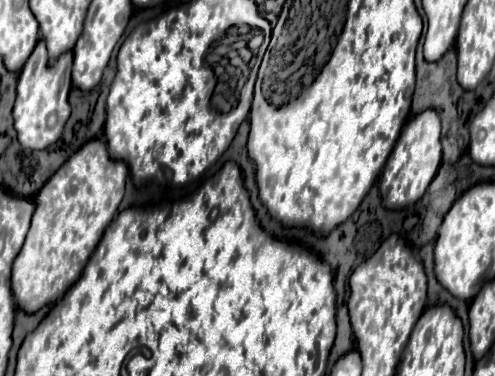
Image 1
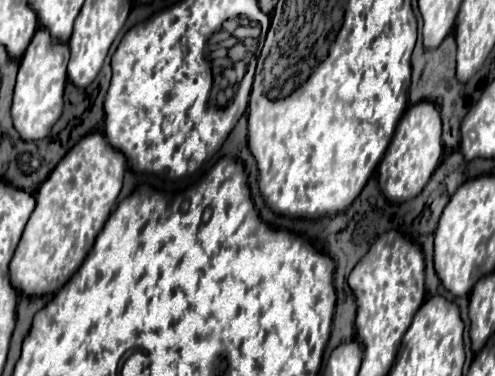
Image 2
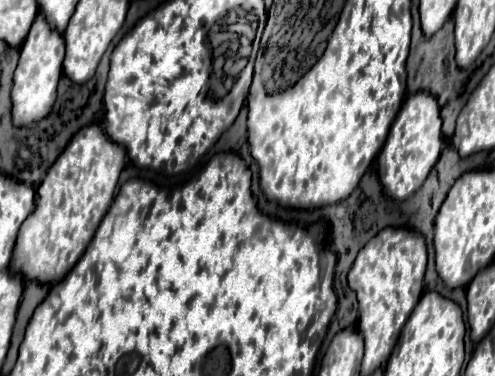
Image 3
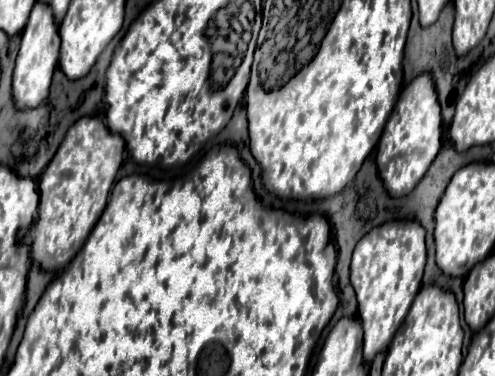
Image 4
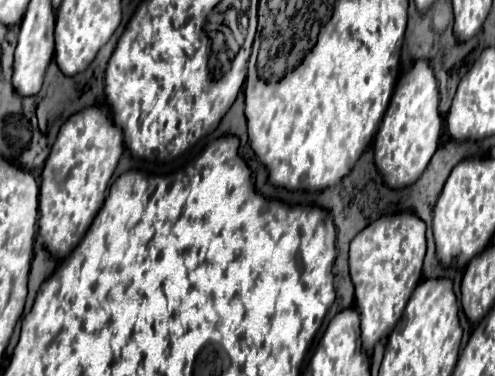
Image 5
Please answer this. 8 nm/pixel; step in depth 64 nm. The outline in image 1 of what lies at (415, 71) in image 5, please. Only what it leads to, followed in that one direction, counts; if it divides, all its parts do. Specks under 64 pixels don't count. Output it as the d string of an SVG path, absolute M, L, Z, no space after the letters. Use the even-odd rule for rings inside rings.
M428 108L420 114L414 114L404 124L398 142L392 150L392 154L386 160L386 166L380 174L380 194L386 208L404 208L408 204L414 204L422 198L426 188L430 186L432 178L438 172L438 166L442 162L442 146L440 146L440 118L438 114Z

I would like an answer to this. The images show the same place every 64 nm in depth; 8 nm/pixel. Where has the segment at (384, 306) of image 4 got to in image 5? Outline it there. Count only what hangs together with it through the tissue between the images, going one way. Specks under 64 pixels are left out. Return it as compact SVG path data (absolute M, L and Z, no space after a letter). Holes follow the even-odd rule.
M398 212L396 216L380 216L380 220L374 220L372 224L368 224L368 228L364 228L362 232L358 232L356 238L352 240L352 244L350 244L350 276L352 276L354 288L356 288L356 306L358 306L358 312L360 312L360 330L362 330L362 346L364 346L364 350L372 350L374 344L382 336L388 336L392 332L394 324L402 316L402 310L404 310L404 306L406 306L412 290L420 282L420 278L422 278L422 262L424 262L424 254L426 254L426 238L424 238L424 232L426 232L426 224L416 214L412 214L412 212Z

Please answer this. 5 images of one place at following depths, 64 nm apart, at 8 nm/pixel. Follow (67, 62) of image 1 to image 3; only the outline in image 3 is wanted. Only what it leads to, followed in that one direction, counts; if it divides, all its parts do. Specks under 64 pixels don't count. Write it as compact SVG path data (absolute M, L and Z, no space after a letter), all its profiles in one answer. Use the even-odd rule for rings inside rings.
M38 12L26 40L20 46L20 60L14 72L14 88L12 88L12 118L16 126L26 126L44 118L56 100L56 86L62 74L62 60L64 60L64 38L60 32L52 32L44 14Z

